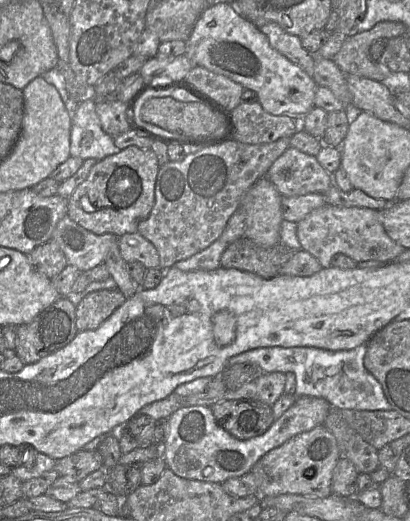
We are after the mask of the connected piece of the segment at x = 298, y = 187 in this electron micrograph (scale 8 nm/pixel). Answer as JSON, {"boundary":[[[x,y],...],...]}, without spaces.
{"boundary":[[[290,146],[270,167],[266,177],[283,197],[306,194],[324,194],[332,186],[332,175],[317,161],[316,157]]]}

